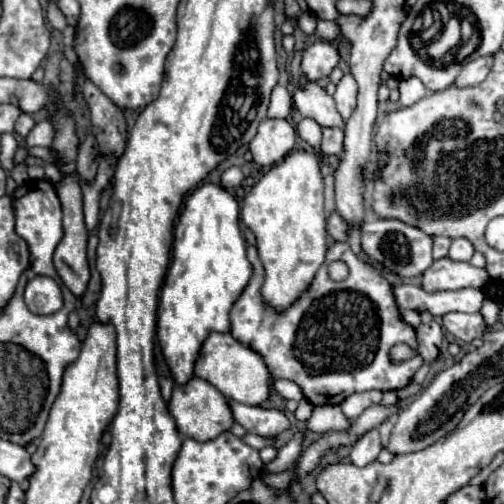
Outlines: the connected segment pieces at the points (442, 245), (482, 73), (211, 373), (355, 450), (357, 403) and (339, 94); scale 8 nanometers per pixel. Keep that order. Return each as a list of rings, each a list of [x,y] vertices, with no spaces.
[[[436,236],[434,238],[434,260],[438,258],[444,258],[448,254],[448,248],[450,248],[450,238],[444,238],[444,236]]]
[[[492,54],[480,56],[480,58],[468,62],[468,64],[462,68],[460,76],[456,78],[454,86],[476,86],[476,84],[480,84],[480,82],[488,76],[492,64],[494,64],[494,56],[492,56]]]
[[[210,332],[208,334],[208,338],[204,340],[204,344],[200,348],[200,356],[194,364],[194,374],[198,378],[204,378],[206,382],[210,382],[226,398],[234,398],[234,400],[238,400],[242,404],[250,404],[250,406],[258,406],[260,402],[264,402],[268,398],[270,386],[272,386],[270,372],[266,370],[266,364],[262,362],[262,358],[254,350],[250,350],[244,344],[240,344],[238,340],[234,340],[228,332],[224,332],[224,334]]]
[[[374,428],[374,430],[368,430],[364,436],[360,436],[356,440],[356,444],[352,446],[352,452],[350,452],[350,460],[356,466],[368,466],[370,462],[376,460],[376,456],[380,454],[380,450],[382,450],[380,434]]]
[[[368,390],[368,392],[360,392],[360,394],[348,396],[348,398],[340,404],[340,408],[342,408],[342,412],[344,412],[348,418],[354,420],[354,418],[358,418],[366,408],[378,404],[380,400],[382,400],[382,392],[380,392],[380,390]]]
[[[344,74],[342,80],[336,84],[336,92],[334,92],[336,108],[344,120],[350,118],[350,114],[356,106],[356,92],[358,92],[358,86],[356,86],[356,80],[352,78],[352,74]]]

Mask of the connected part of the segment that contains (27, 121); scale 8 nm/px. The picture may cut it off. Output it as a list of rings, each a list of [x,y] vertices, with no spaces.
[[[22,114],[16,122],[16,134],[20,136],[28,136],[28,132],[34,128],[34,120],[30,114]]]

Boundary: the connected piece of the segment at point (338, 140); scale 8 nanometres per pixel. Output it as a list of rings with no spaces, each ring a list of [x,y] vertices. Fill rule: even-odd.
[[[322,128],[322,152],[324,154],[342,154],[342,128]]]

